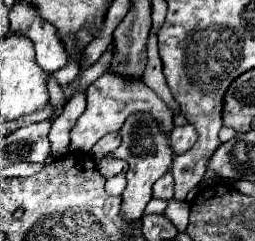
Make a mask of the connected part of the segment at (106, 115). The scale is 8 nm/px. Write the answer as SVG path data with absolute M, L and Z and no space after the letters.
M105 71L97 81L93 81L87 89L87 109L77 119L75 127L71 129L71 149L75 151L89 151L105 133L117 131L129 113L145 111L151 113L167 133L173 129L173 115L167 105L149 89L141 77L119 77L119 73Z

